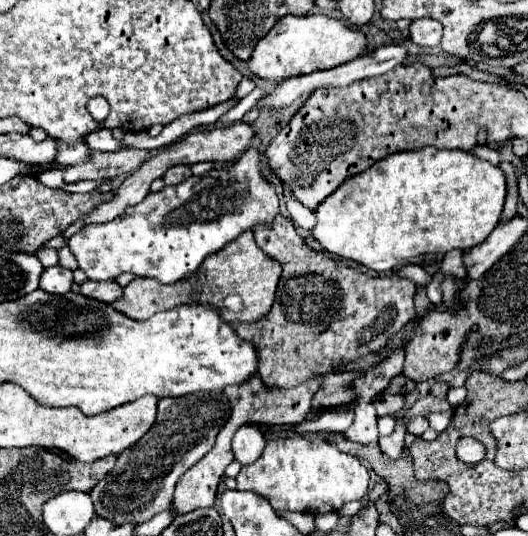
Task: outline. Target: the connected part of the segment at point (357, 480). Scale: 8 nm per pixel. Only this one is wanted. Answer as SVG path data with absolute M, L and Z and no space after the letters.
M295 435L295 437L281 437L281 439L267 441L263 455L255 463L241 467L241 471L237 475L237 489L253 491L253 493L269 499L275 509L291 509L291 511L315 515L315 513L337 511L347 501L363 499L363 495L367 495L367 489L369 489L369 471L357 457L339 451L325 439L307 441L305 437Z

